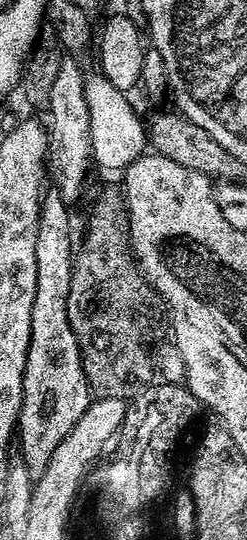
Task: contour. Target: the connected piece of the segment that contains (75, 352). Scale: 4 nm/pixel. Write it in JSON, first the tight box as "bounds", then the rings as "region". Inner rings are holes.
{"bounds":[16,188,92,480],"region":[[[50,188],[43,193],[40,220],[36,228],[36,300],[32,300],[30,343],[24,368],[22,408],[16,431],[17,449],[18,446],[22,449],[20,457],[34,480],[44,476],[44,468],[48,468],[52,452],[56,452],[56,448],[60,448],[60,440],[64,440],[64,436],[76,428],[76,420],[84,416],[92,401],[92,391],[82,367],[81,344],[76,340],[68,320],[69,285],[72,282],[76,246],[73,241],[70,243],[70,214],[66,210],[69,210],[68,204],[58,190]]]}

